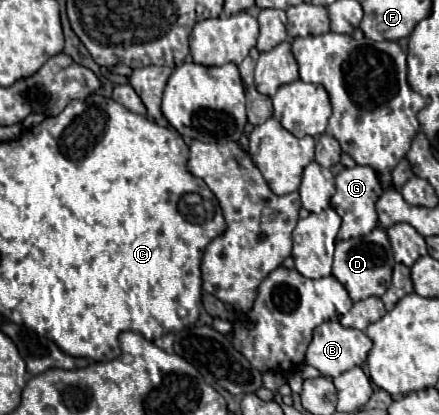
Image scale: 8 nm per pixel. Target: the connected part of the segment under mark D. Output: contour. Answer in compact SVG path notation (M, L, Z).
M376 228L370 234L360 236L360 238L336 242L332 274L342 282L342 286L348 290L348 294L354 302L360 302L370 296L382 296L390 286L392 268L394 268L394 256L392 256L388 236L382 228Z

